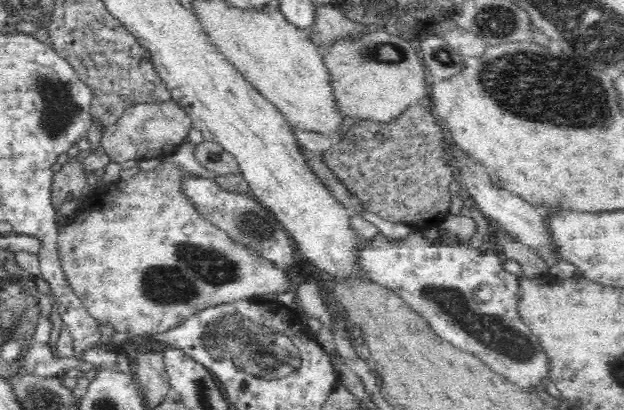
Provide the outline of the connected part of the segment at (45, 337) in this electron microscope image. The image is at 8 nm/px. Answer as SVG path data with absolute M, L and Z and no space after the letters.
M39 320L34 337L27 346L27 351L20 356L20 372L43 377L62 377L66 370L78 370L89 376L102 370L102 365L90 364L78 357L60 358L56 356L50 346L52 329L50 320Z

